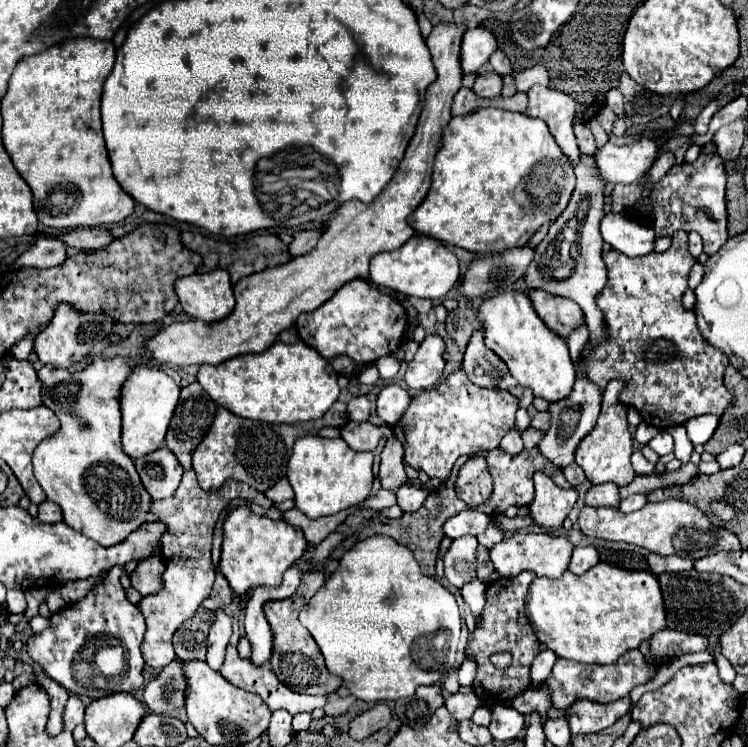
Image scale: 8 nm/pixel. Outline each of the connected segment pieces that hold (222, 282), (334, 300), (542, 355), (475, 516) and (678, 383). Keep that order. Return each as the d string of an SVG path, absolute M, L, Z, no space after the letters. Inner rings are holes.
M226 270L192 274L176 280L176 294L190 318L218 322L234 310L232 282Z
M356 278L344 284L320 308L302 314L296 320L296 330L300 338L324 358L336 358L344 354L356 364L372 364L378 358L398 350L406 328L406 318L406 310L398 300L382 294L378 288L368 286L366 280Z
M506 290L500 296L484 298L476 318L484 330L484 344L506 362L520 386L528 386L536 398L546 398L548 402L562 400L570 394L576 368L570 360L568 346L548 330L526 294Z
M464 510L452 518L448 518L443 525L443 531L448 538L456 540L464 534L472 534L478 536L486 530L486 526L490 524L490 516L486 516L484 512L478 510Z
M684 230L674 232L674 242L670 250L648 256L628 258L622 252L610 250L604 254L604 262L608 268L606 288L598 294L596 302L604 312L604 320L608 326L608 342L598 348L588 350L586 354L586 370L592 382L596 382L602 390L612 378L626 380L626 388L620 394L620 400L628 406L634 406L642 420L660 430L680 426L686 420L700 414L722 414L732 394L724 386L724 370L728 366L728 356L718 348L712 348L696 326L696 314L682 306L682 296L688 288L688 274L696 262L696 258L688 252L688 234Z

